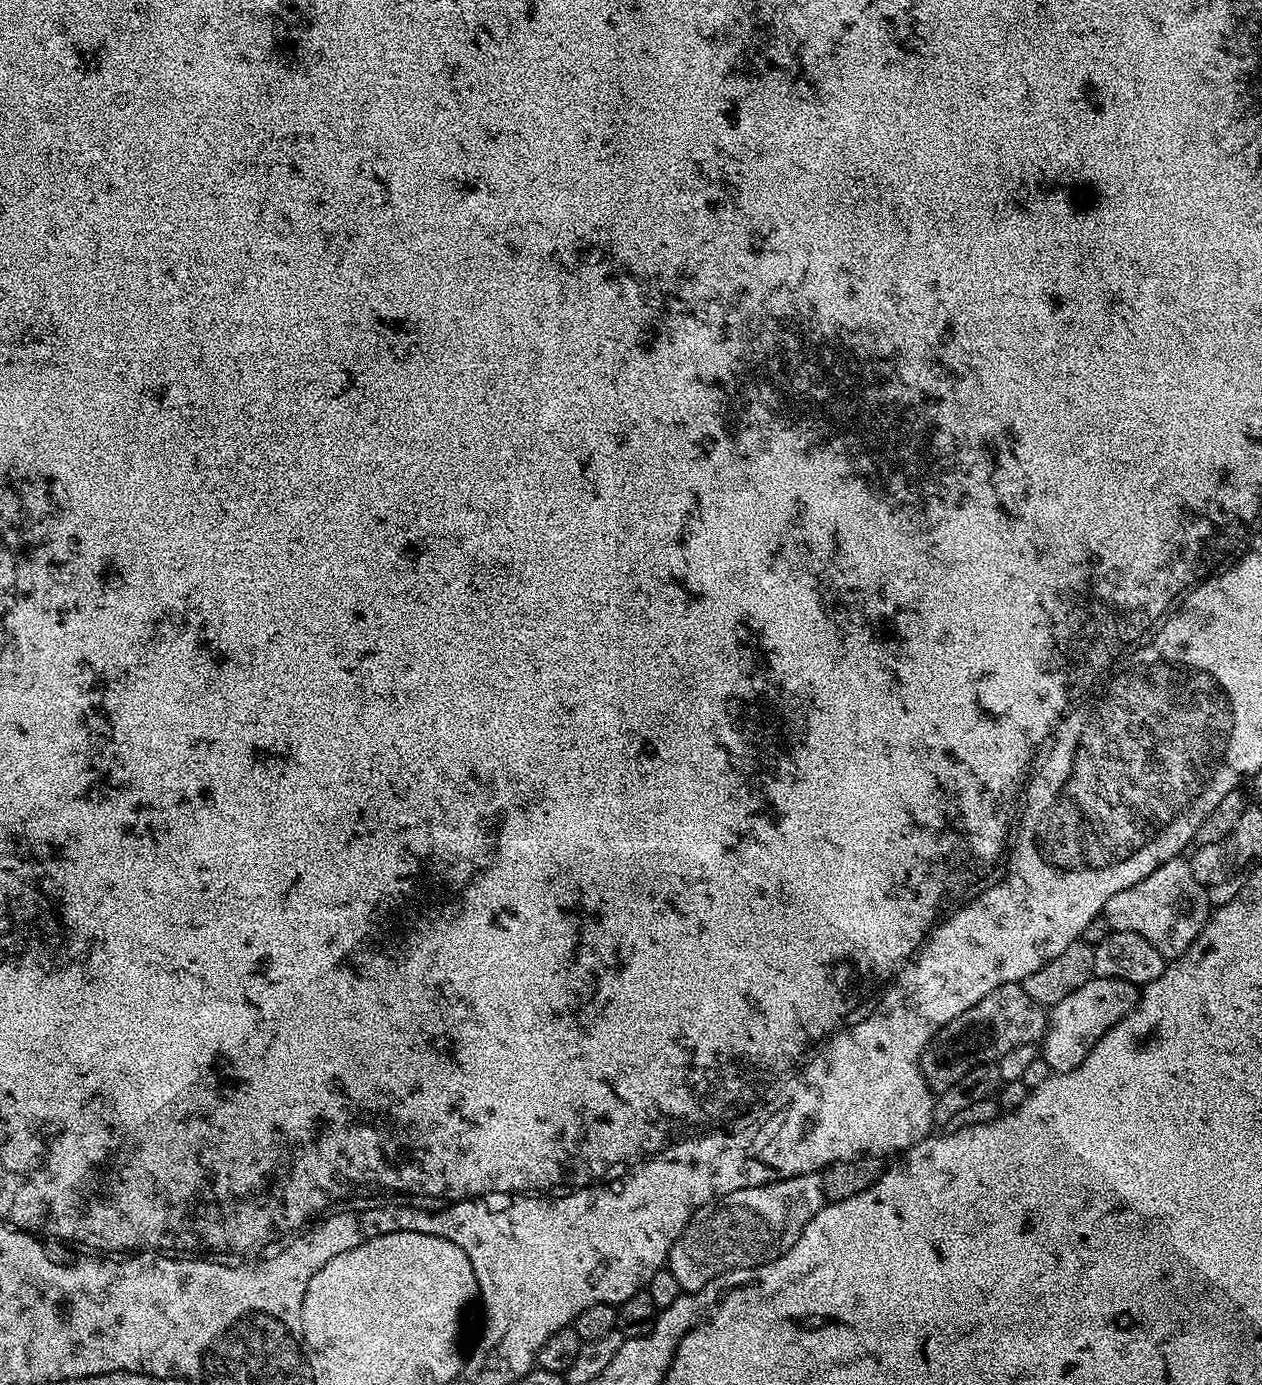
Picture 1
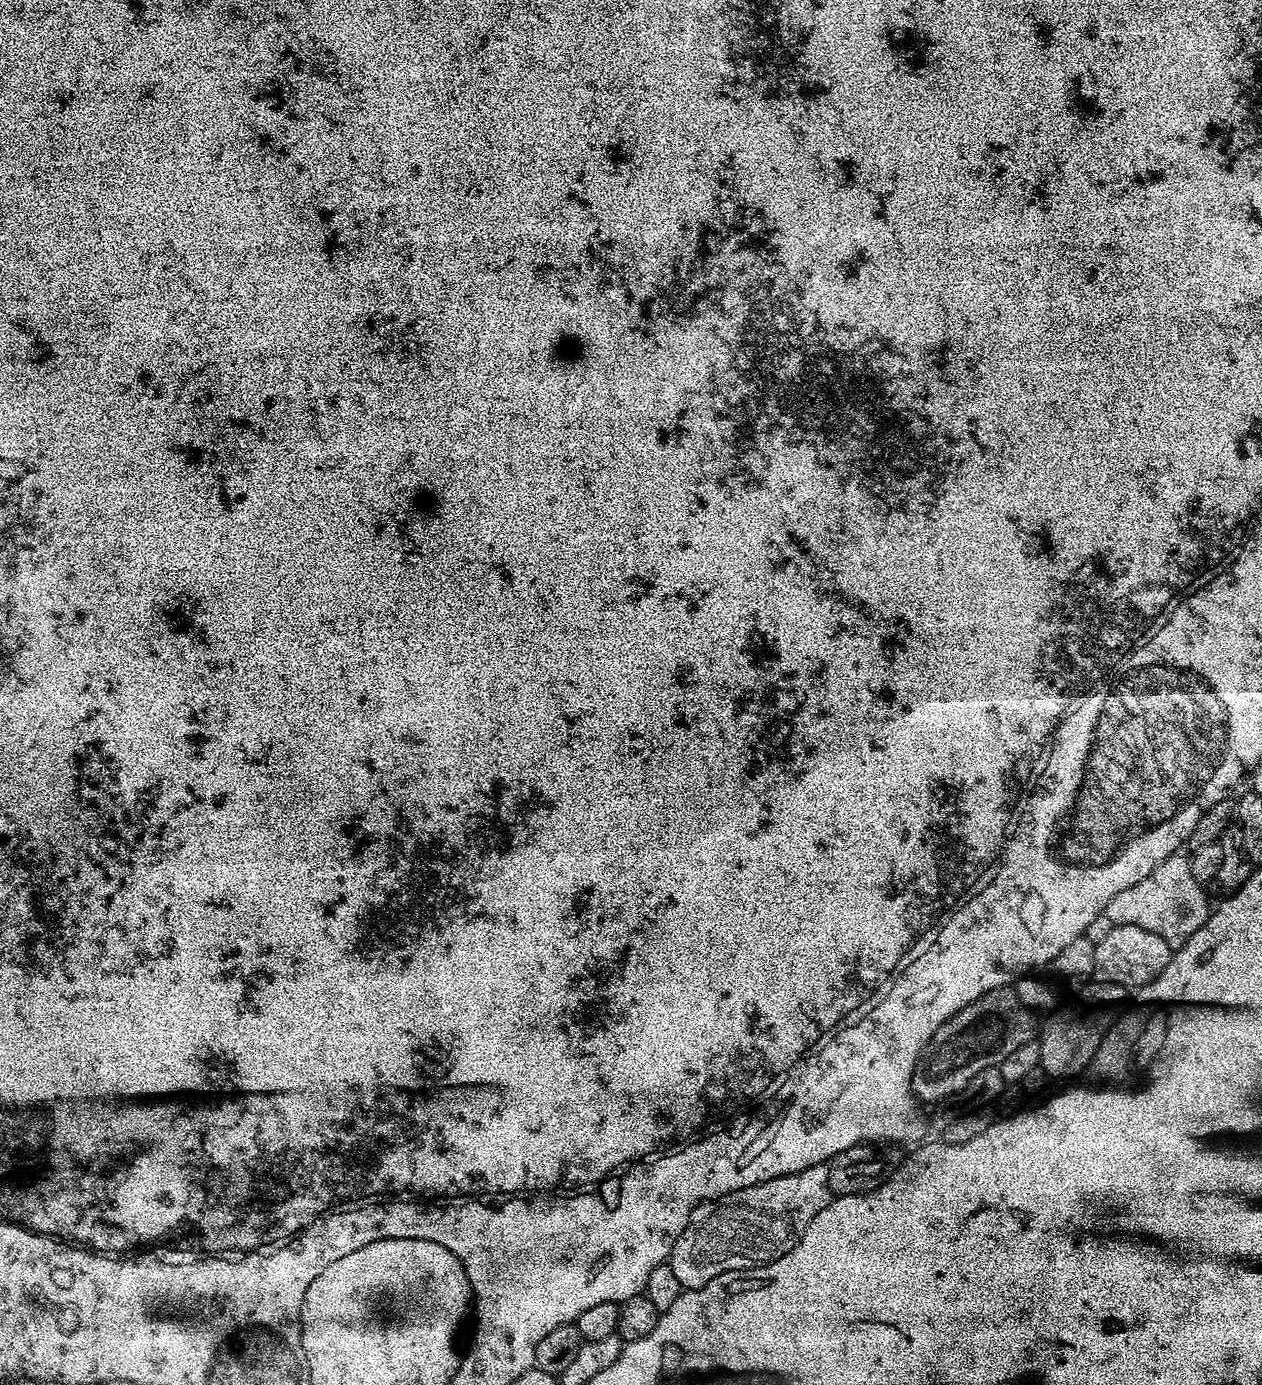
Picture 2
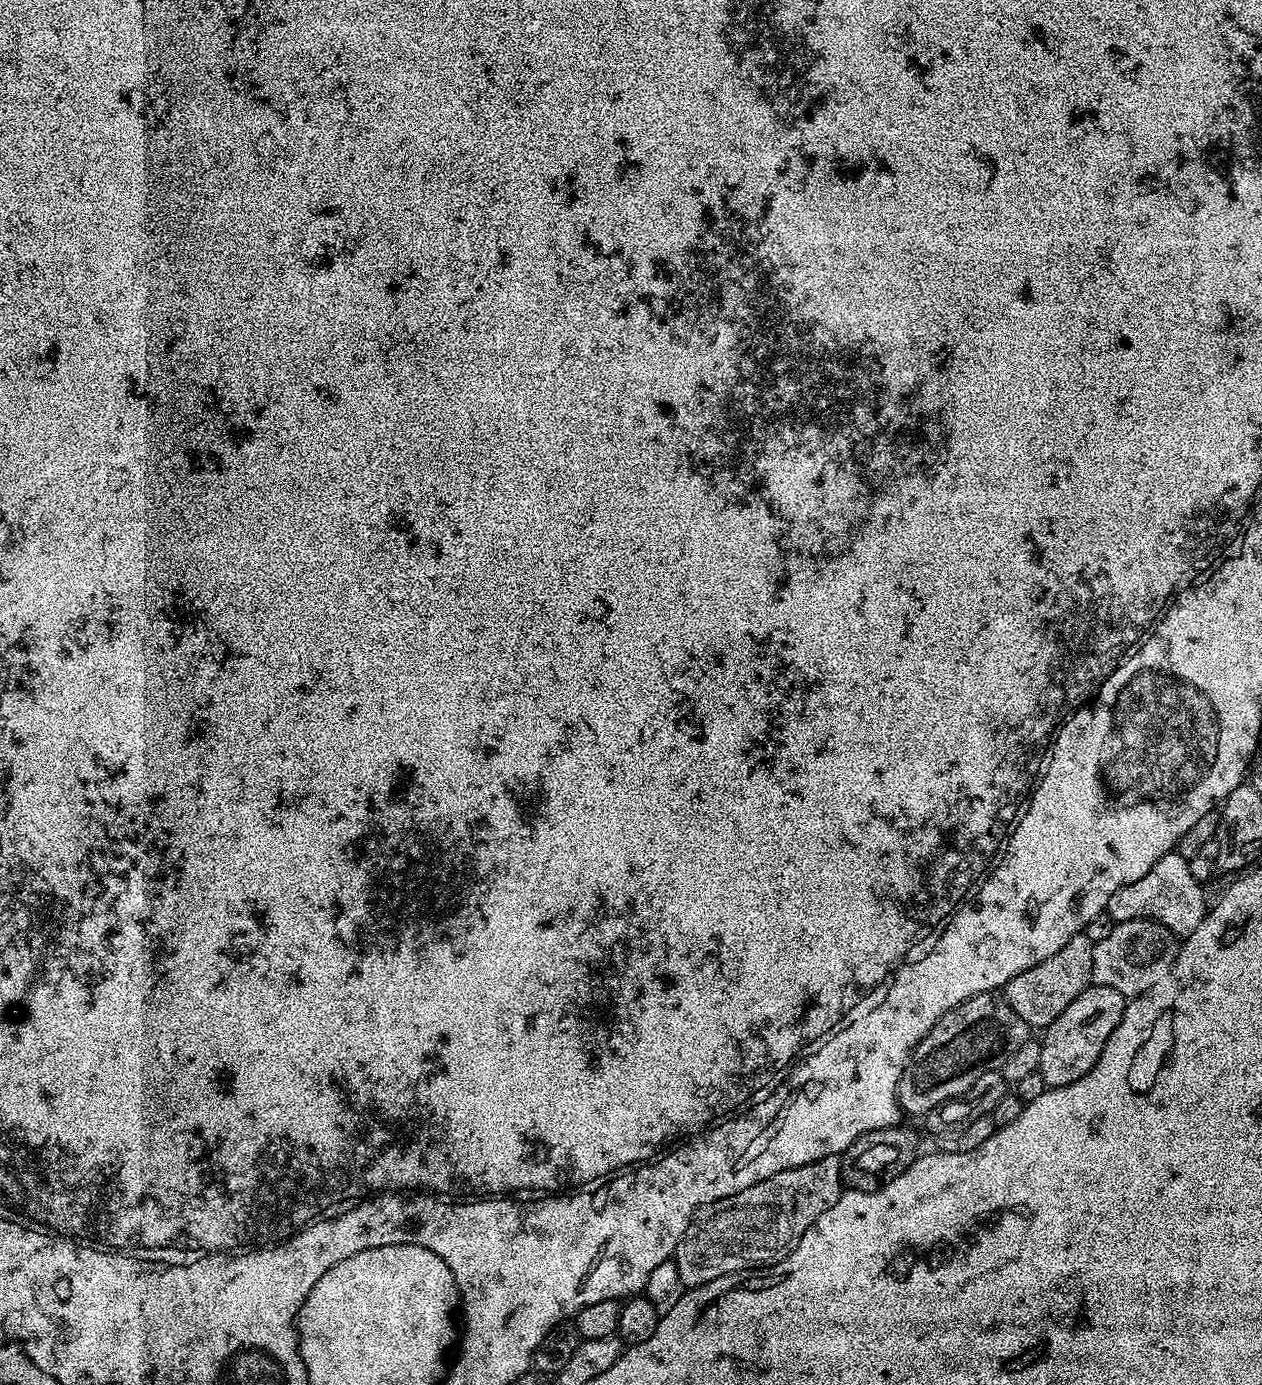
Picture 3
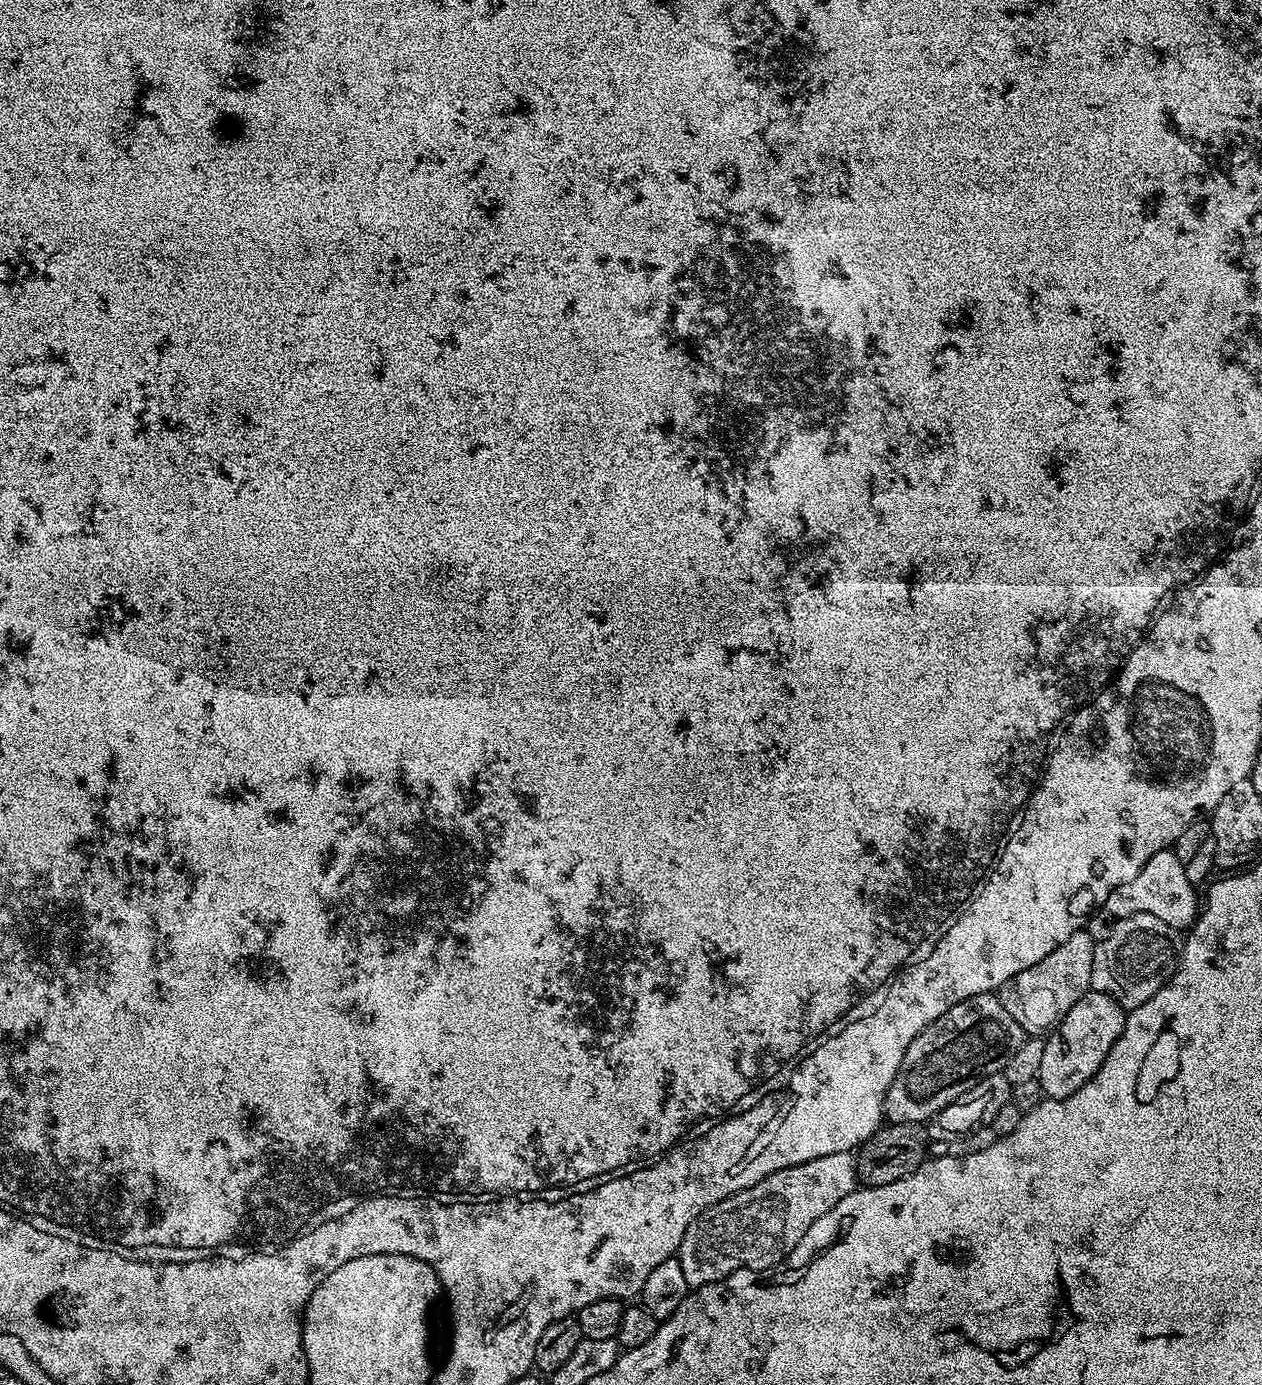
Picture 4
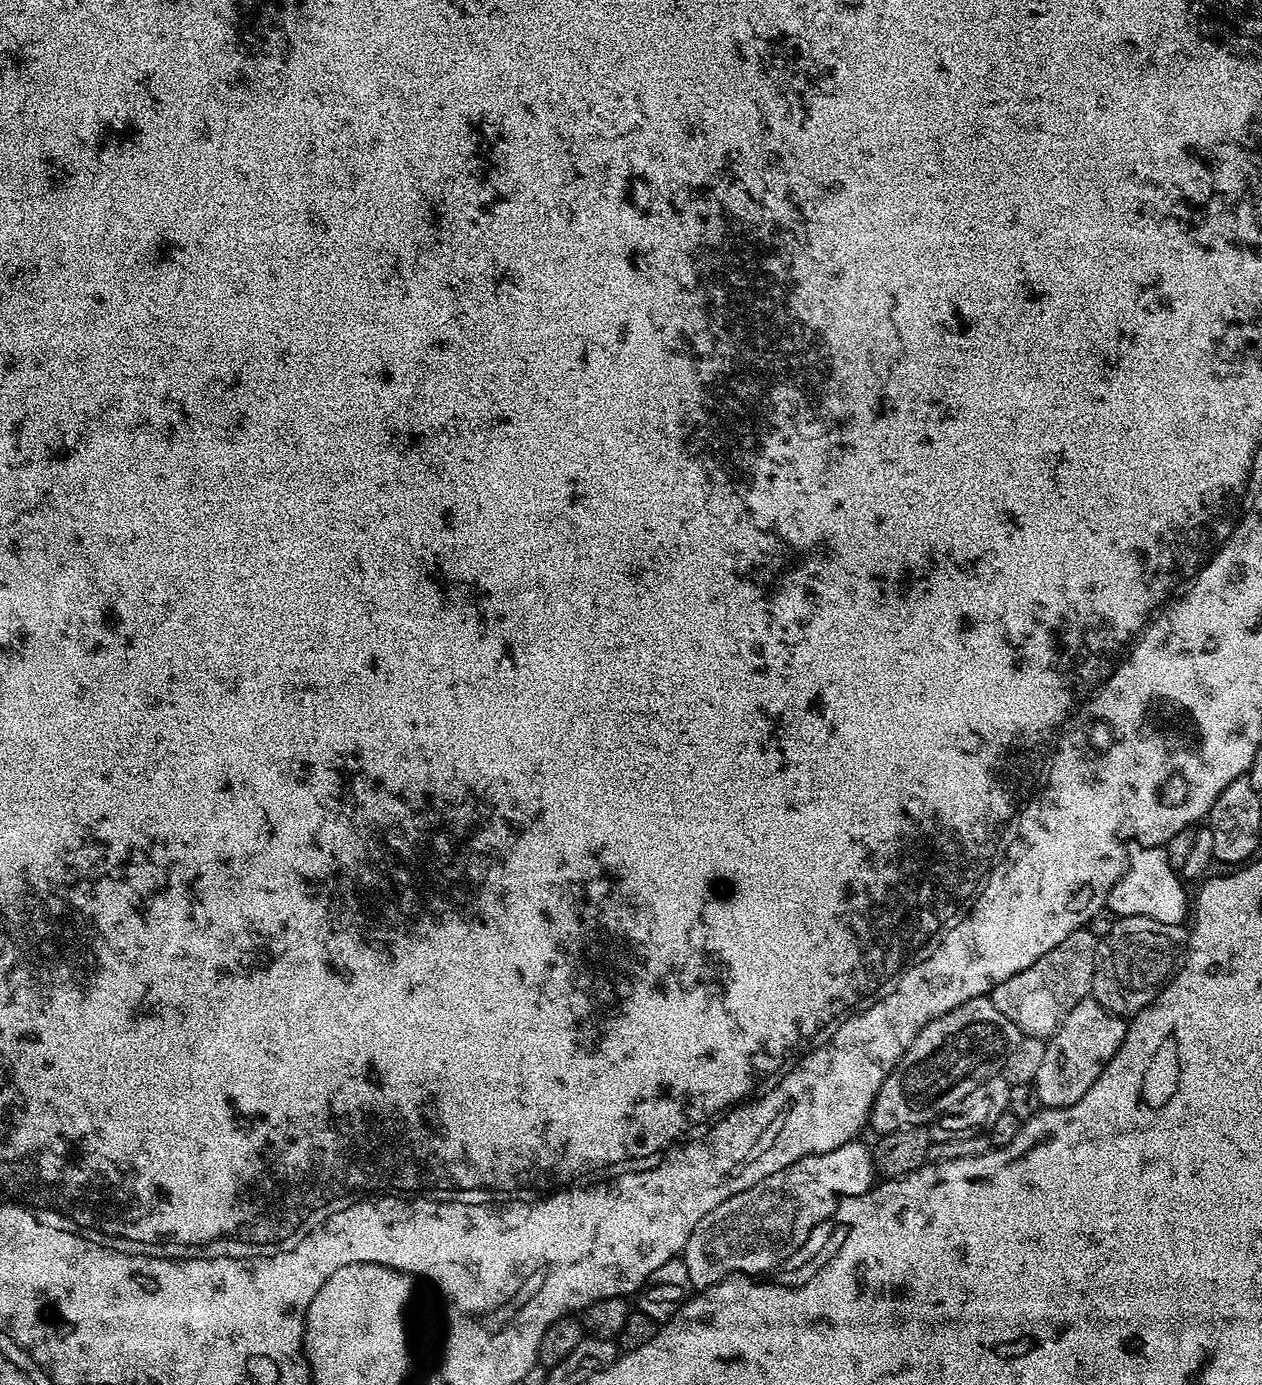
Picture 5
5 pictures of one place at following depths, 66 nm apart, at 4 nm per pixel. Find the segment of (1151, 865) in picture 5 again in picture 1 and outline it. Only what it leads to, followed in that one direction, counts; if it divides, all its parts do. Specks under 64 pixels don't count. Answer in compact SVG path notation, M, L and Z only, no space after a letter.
M1177 858L1158 866L1154 874L1146 874L1146 878L1130 886L1130 890L1118 890L1118 894L1114 894L1110 902L1106 902L1102 914L1108 919L1111 931L1142 934L1142 938L1146 938L1146 942L1150 942L1150 946L1154 946L1154 950L1158 950L1158 954L1162 954L1165 961L1171 962L1177 960L1190 947L1194 938L1198 938L1209 918L1210 905L1205 885L1200 884L1198 878L1194 878L1191 863L1187 859Z

